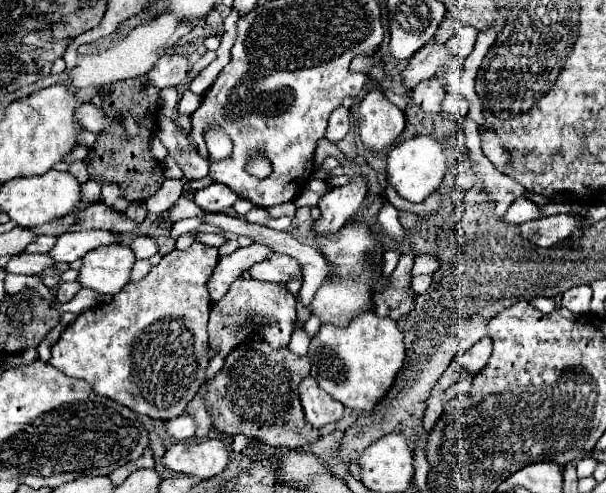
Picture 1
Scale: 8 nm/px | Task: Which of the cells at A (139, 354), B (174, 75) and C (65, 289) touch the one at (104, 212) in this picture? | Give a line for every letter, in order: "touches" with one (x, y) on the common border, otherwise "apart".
A: apart
B: apart
C: apart

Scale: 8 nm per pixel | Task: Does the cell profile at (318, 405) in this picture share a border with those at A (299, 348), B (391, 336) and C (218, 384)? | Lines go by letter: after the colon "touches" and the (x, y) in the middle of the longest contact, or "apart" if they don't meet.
A: apart
B: touches (326, 392)
C: touches (303, 407)

